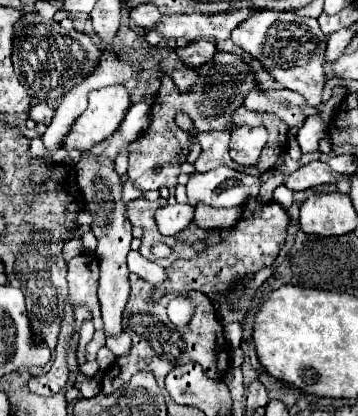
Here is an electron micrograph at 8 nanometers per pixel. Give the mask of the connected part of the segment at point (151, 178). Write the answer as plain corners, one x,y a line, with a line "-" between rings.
163,76
161,88
151,106
151,124
149,124
147,132
131,144
131,150
129,150
127,176
141,192
159,190
163,186
167,186
167,188
177,186
177,176
179,176
177,166
185,160
191,142
189,142
189,134
175,126
175,112
191,110
191,102
195,102
193,94
183,94
183,92
175,90
175,84
171,82
171,78

